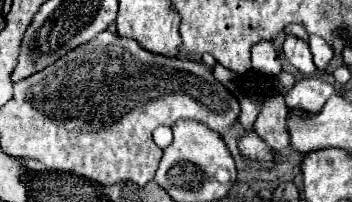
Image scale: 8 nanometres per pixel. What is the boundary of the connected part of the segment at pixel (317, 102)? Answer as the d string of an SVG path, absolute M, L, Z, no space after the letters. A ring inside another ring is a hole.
M305 77L294 84L290 92L284 94L286 106L304 108L312 113L319 112L331 95L336 94L335 88L321 79Z

